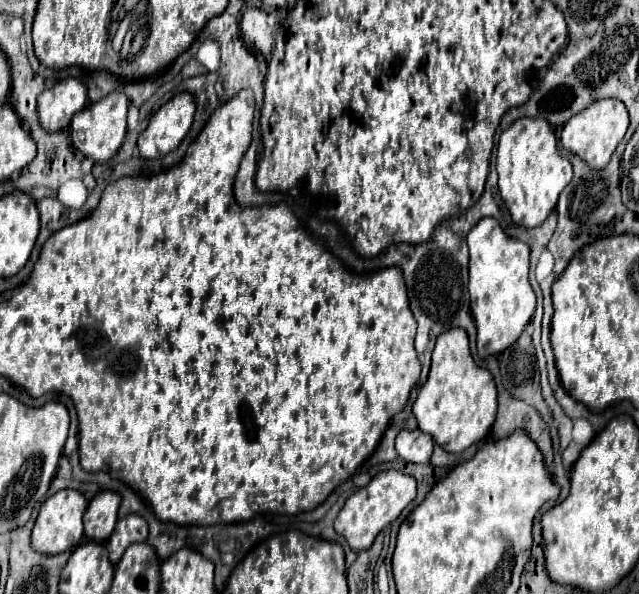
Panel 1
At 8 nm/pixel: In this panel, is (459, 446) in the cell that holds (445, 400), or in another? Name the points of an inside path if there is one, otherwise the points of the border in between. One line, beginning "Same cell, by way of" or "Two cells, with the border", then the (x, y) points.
Same cell, by way of (456, 446)

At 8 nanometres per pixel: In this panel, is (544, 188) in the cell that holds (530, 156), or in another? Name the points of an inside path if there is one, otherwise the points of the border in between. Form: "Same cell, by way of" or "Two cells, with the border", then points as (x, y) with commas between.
Same cell, by way of (544, 169)

